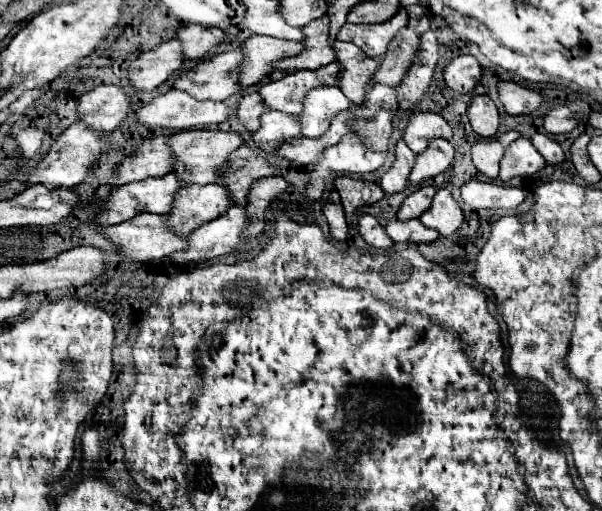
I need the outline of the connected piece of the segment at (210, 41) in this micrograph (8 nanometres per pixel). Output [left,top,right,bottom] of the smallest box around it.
[175,24,227,58]

